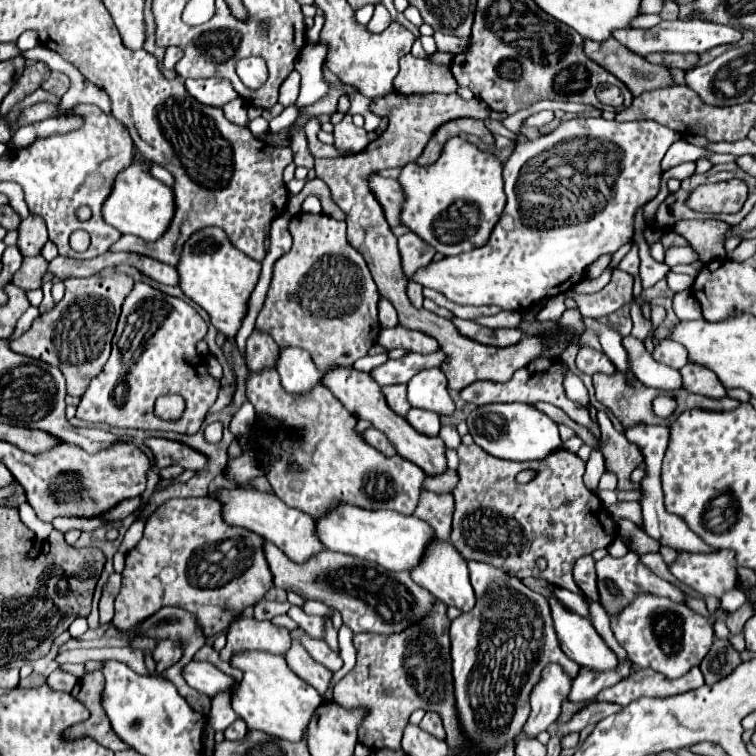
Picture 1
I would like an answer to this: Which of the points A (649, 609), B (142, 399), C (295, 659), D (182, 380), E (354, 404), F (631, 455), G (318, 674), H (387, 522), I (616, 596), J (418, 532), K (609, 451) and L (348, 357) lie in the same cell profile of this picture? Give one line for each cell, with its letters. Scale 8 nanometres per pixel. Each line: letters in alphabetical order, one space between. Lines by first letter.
A
B D
C G
E
F K
H J
I
L

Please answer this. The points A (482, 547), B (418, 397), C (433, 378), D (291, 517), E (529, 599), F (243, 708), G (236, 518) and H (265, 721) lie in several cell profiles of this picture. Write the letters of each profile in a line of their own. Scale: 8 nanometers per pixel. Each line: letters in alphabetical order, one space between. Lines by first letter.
A
B C
D G
E
F H

